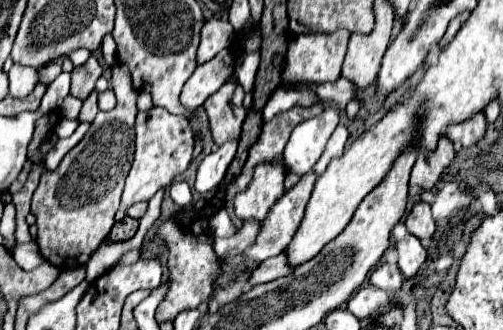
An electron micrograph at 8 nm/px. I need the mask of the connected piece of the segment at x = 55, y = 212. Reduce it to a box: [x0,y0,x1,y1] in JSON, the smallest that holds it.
[32,64,138,270]

